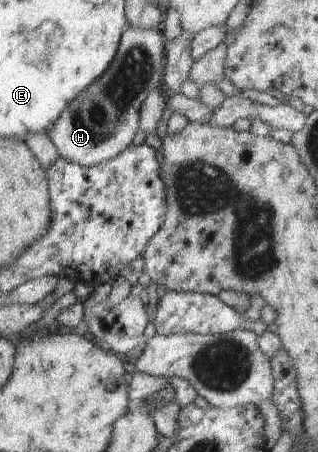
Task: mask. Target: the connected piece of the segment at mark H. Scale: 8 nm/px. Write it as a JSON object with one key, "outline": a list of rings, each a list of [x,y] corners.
{"outline":[[[127,25],[122,32],[116,57],[98,81],[84,89],[54,121],[47,135],[58,150],[60,158],[90,167],[108,161],[132,144],[138,133],[140,110],[144,100],[162,85],[166,71],[164,44],[166,38],[159,29],[136,29]]]}

